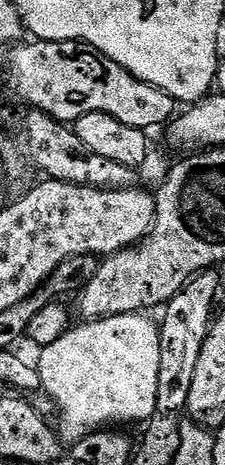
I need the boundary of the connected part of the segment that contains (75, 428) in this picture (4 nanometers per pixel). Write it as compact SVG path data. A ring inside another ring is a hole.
M137 313L135 315L115 315L114 317L106 317L105 319L84 321L79 324L81 327L79 325L73 326L62 337L58 337L58 341L54 341L54 345L43 348L39 352L40 363L38 362L38 370L40 372L43 394L48 395L52 399L58 415L64 418L64 427L68 430L69 440L84 439L93 431L107 428L109 425L120 425L116 423L130 423L134 419L147 421L156 412L156 406L158 405L158 349L160 348L160 328L155 322L151 323L148 318L149 316L147 314Z

